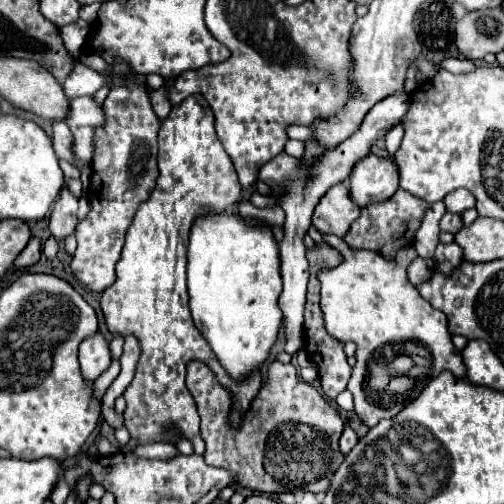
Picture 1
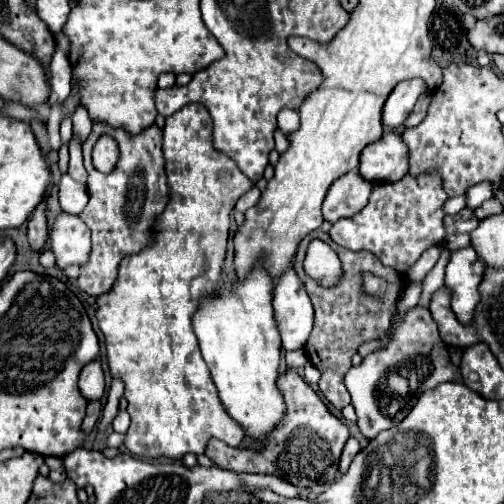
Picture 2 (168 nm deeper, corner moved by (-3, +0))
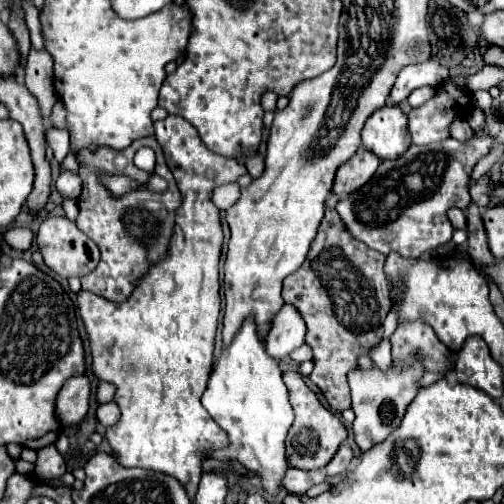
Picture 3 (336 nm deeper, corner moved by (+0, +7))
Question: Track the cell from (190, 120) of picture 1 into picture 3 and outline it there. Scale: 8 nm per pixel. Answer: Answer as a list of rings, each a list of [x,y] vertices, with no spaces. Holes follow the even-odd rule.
[[[167,115],[167,119],[163,121],[157,121],[155,123],[155,137],[165,153],[165,161],[167,161],[167,167],[171,169],[175,181],[177,181],[177,187],[181,191],[181,207],[177,209],[175,213],[175,227],[173,227],[173,235],[171,235],[171,241],[169,241],[169,251],[163,259],[159,259],[155,265],[151,265],[147,269],[147,273],[141,277],[141,281],[137,281],[133,293],[117,303],[117,301],[107,301],[105,297],[99,297],[95,293],[89,293],[89,291],[79,291],[79,313],[85,321],[85,329],[87,329],[87,335],[89,335],[89,341],[91,341],[91,355],[93,355],[93,373],[97,379],[101,381],[109,381],[113,385],[117,385],[117,405],[121,409],[121,421],[113,427],[107,429],[105,437],[113,449],[113,453],[117,453],[117,461],[121,461],[121,465],[127,465],[127,467],[143,467],[143,469],[157,469],[161,473],[169,473],[173,477],[177,477],[185,489],[189,489],[189,497],[193,499],[195,497],[195,491],[197,491],[197,485],[199,485],[199,479],[201,479],[201,461],[203,461],[203,451],[205,449],[225,449],[229,447],[229,435],[209,417],[207,409],[201,405],[201,395],[205,391],[205,385],[207,385],[207,377],[211,373],[211,363],[213,363],[213,345],[215,345],[215,331],[217,331],[217,319],[219,319],[219,257],[221,257],[221,247],[223,247],[223,229],[221,229],[221,213],[219,209],[215,207],[215,203],[211,201],[211,195],[213,195],[213,189],[219,187],[219,185],[227,185],[227,183],[237,183],[237,179],[241,175],[247,173],[245,165],[237,159],[227,159],[227,157],[221,157],[213,151],[209,151],[205,147],[205,143],[201,141],[197,129],[185,121],[181,115]]]

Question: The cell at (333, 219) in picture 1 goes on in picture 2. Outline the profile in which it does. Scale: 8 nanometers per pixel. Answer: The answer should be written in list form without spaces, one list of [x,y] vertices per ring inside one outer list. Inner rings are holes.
[[[358,170],[348,172],[348,176],[340,176],[336,184],[328,190],[328,196],[322,206],[324,220],[336,222],[344,216],[352,216],[364,208],[368,196],[372,192],[372,182],[364,180]]]

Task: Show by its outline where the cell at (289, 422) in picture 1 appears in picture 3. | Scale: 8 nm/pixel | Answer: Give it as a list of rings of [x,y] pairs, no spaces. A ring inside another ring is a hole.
[[[287,371],[287,373],[283,373],[283,381],[285,381],[287,389],[289,389],[289,401],[291,401],[291,407],[295,411],[295,421],[293,421],[293,425],[291,425],[291,429],[287,433],[287,441],[285,441],[287,463],[291,467],[303,469],[303,471],[321,469],[333,459],[339,445],[345,441],[347,429],[331,411],[327,411],[321,405],[317,395],[307,387],[307,383],[303,381],[303,377],[299,373]]]

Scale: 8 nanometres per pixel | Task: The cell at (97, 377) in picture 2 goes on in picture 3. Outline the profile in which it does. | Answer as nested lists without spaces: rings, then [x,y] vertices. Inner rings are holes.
[[[75,375],[63,385],[55,405],[57,417],[63,423],[63,427],[75,425],[87,415],[89,395],[91,395],[91,381],[87,375]]]

